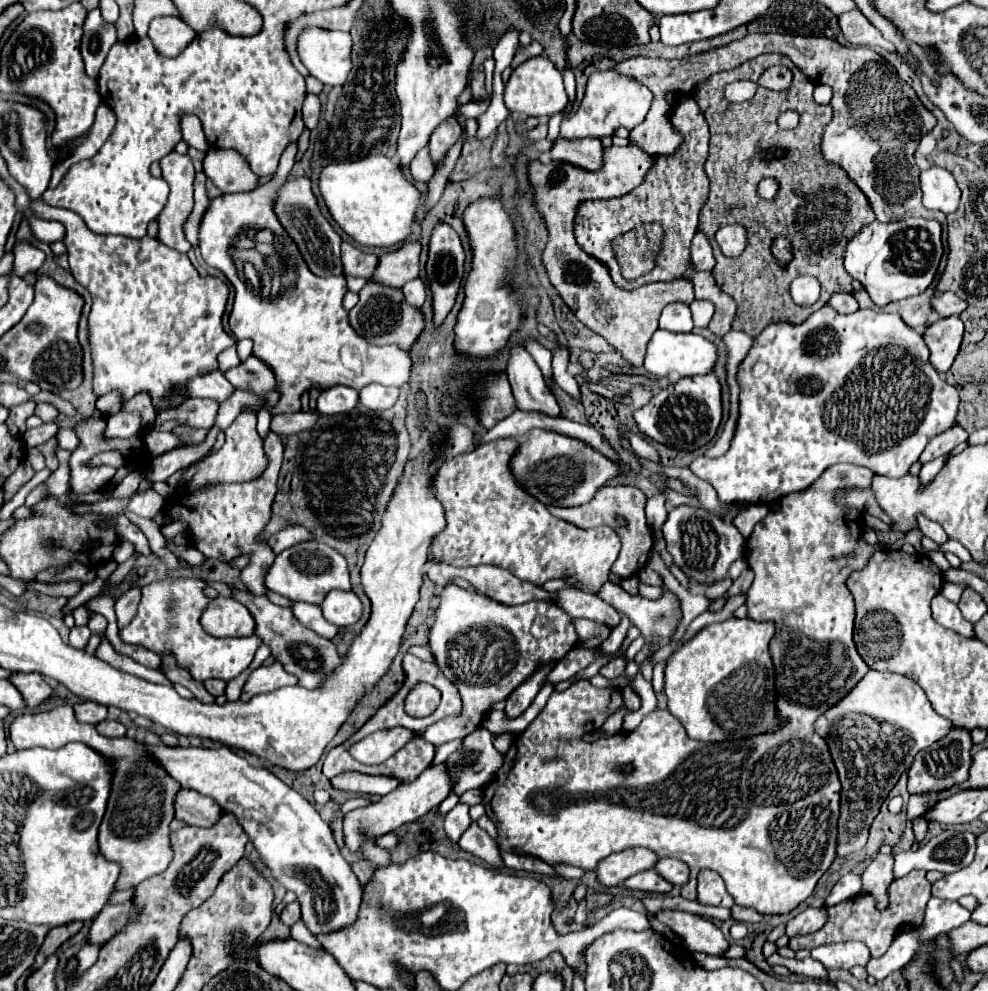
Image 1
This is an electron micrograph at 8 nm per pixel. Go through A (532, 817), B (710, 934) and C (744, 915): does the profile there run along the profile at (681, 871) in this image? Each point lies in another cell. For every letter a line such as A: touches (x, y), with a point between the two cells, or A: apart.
A: touches (680, 861)
B: apart
C: apart

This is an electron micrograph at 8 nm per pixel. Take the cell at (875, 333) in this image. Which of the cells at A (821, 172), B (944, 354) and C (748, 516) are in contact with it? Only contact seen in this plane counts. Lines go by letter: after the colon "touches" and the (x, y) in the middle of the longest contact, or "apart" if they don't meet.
A: touches (790, 322)
B: touches (929, 356)
C: touches (758, 504)

